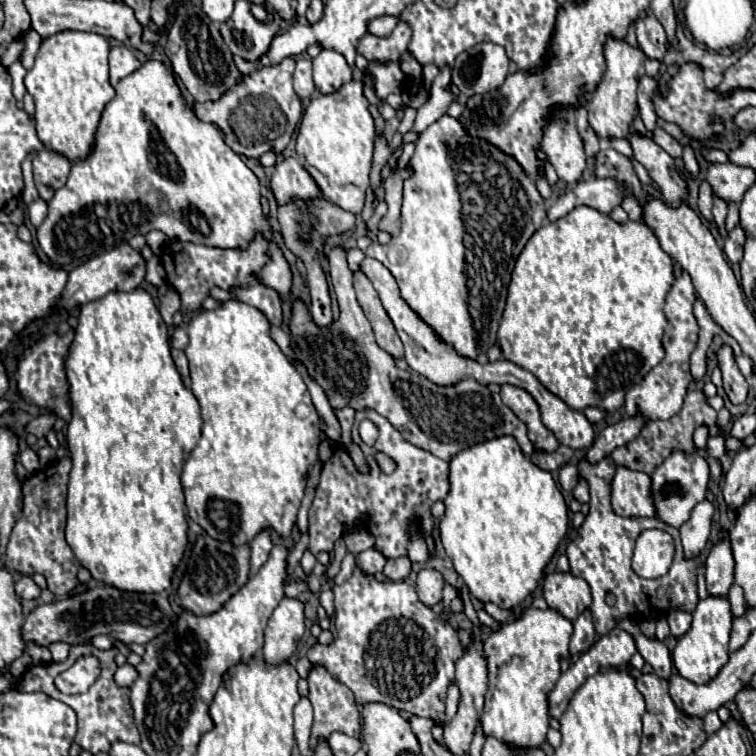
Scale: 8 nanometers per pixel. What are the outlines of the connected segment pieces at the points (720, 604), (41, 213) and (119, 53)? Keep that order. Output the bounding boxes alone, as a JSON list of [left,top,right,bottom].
[[673,597,733,685],[27,199,47,227],[109,45,141,85]]

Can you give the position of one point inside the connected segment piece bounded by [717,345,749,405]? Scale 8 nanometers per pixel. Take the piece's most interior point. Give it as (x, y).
(734, 383)

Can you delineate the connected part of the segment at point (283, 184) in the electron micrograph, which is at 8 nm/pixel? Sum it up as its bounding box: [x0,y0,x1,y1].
[271,157,321,205]

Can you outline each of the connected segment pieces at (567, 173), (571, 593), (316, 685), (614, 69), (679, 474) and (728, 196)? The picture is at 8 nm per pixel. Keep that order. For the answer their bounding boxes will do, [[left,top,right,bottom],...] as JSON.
[[541,109,587,183],[543,571,591,621],[307,665,361,747],[587,37,645,139],[651,453,709,527],[707,163,755,203]]

